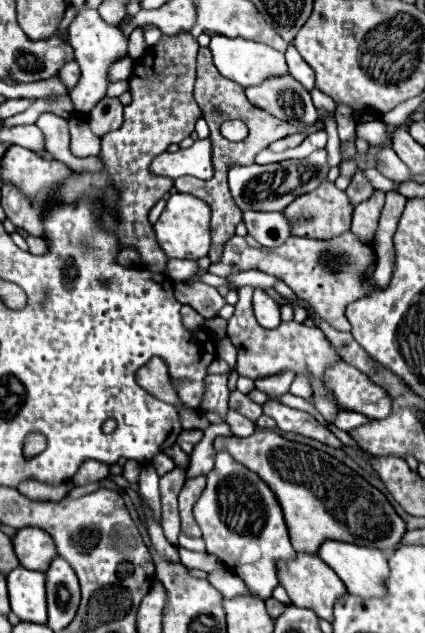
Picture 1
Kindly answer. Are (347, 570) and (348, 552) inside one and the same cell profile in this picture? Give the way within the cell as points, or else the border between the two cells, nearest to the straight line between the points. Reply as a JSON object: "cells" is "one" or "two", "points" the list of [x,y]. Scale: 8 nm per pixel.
{"cells":"one","points":[[351,561]]}

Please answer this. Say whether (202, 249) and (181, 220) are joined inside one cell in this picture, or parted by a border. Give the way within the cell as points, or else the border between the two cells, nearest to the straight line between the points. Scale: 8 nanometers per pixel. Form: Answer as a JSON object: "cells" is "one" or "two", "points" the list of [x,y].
{"cells":"one","points":[[193,241]]}

